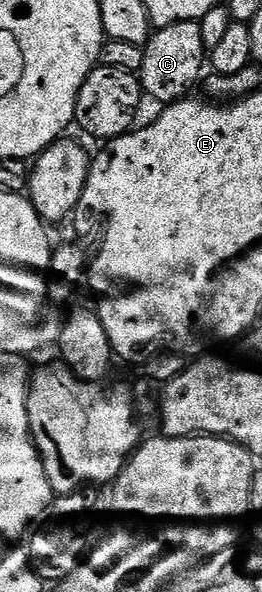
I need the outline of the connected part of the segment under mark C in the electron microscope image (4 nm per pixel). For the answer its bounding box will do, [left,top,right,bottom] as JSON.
[138,21,205,105]

